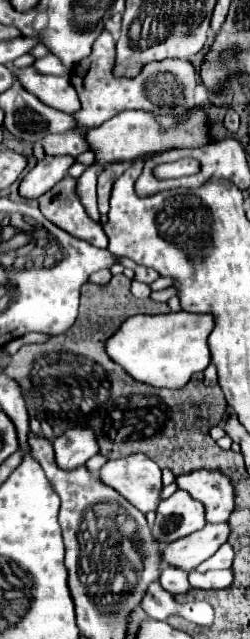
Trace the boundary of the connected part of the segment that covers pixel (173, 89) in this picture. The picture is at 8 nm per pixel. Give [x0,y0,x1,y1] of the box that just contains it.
[43,31,197,157]

